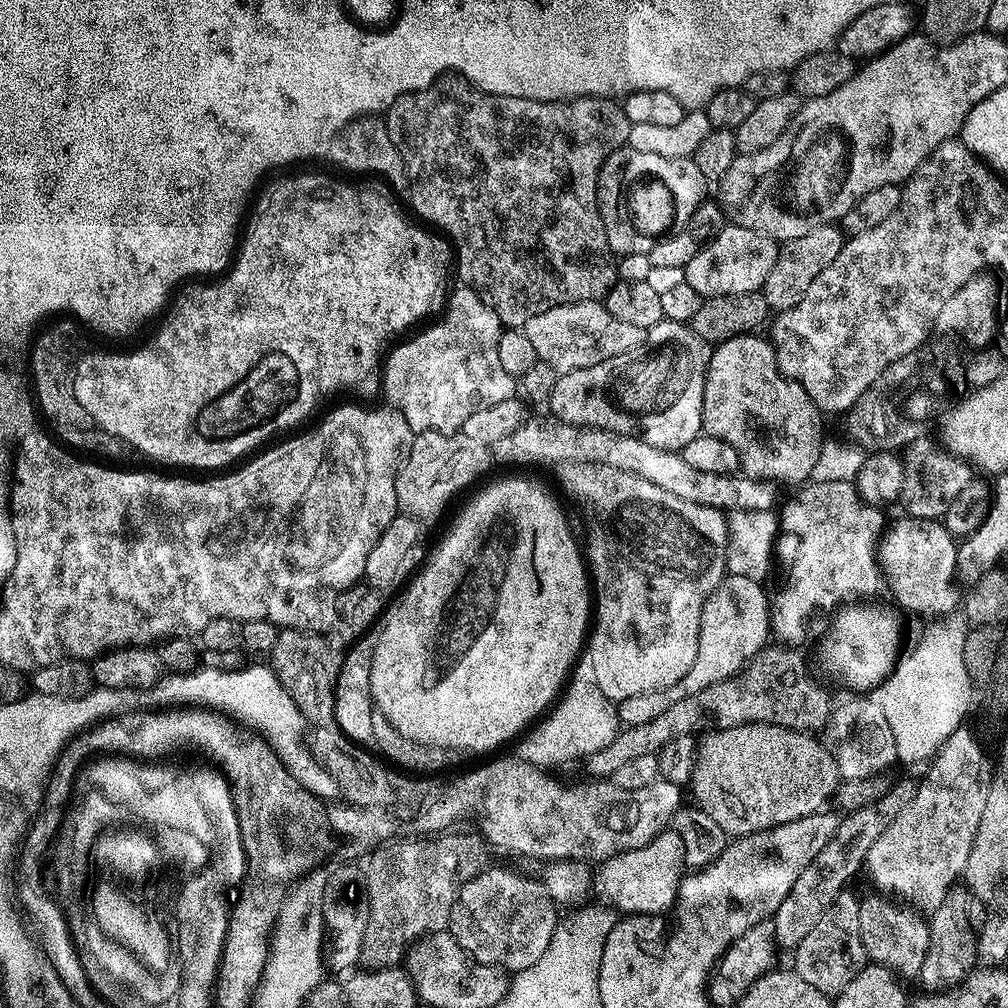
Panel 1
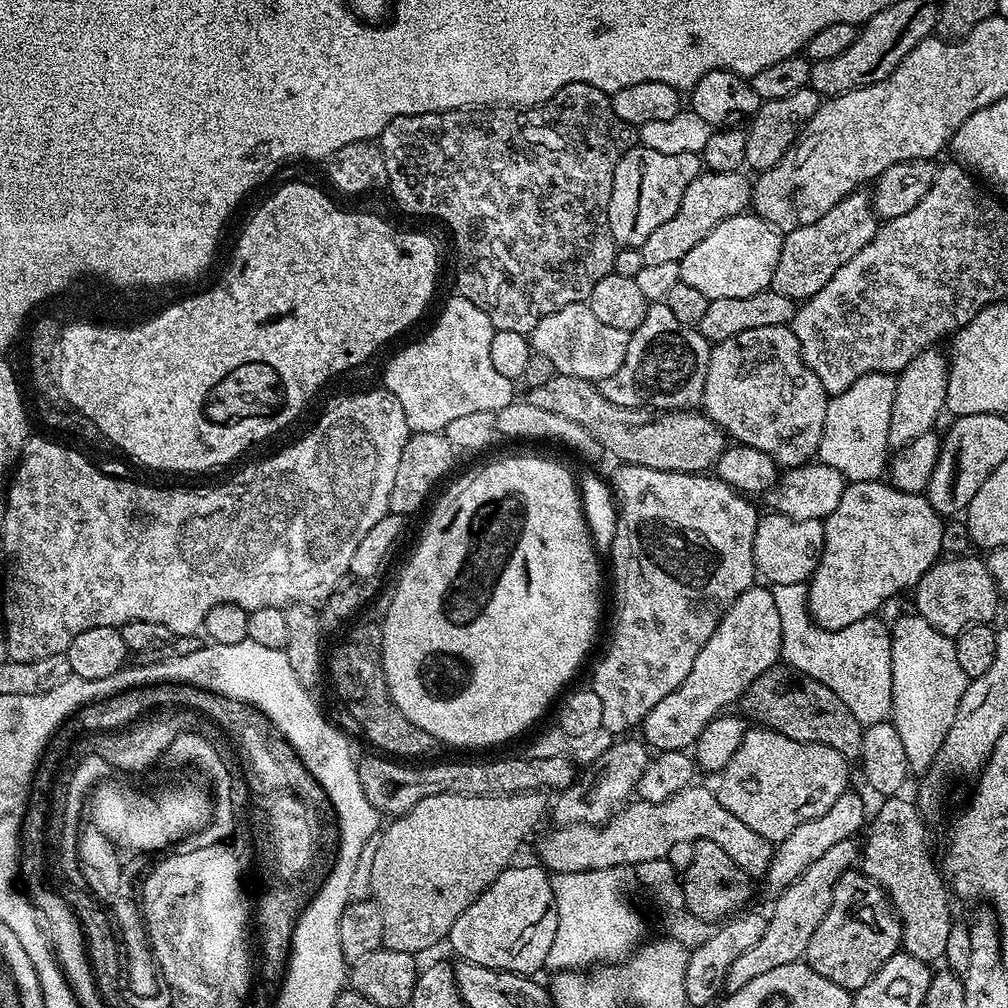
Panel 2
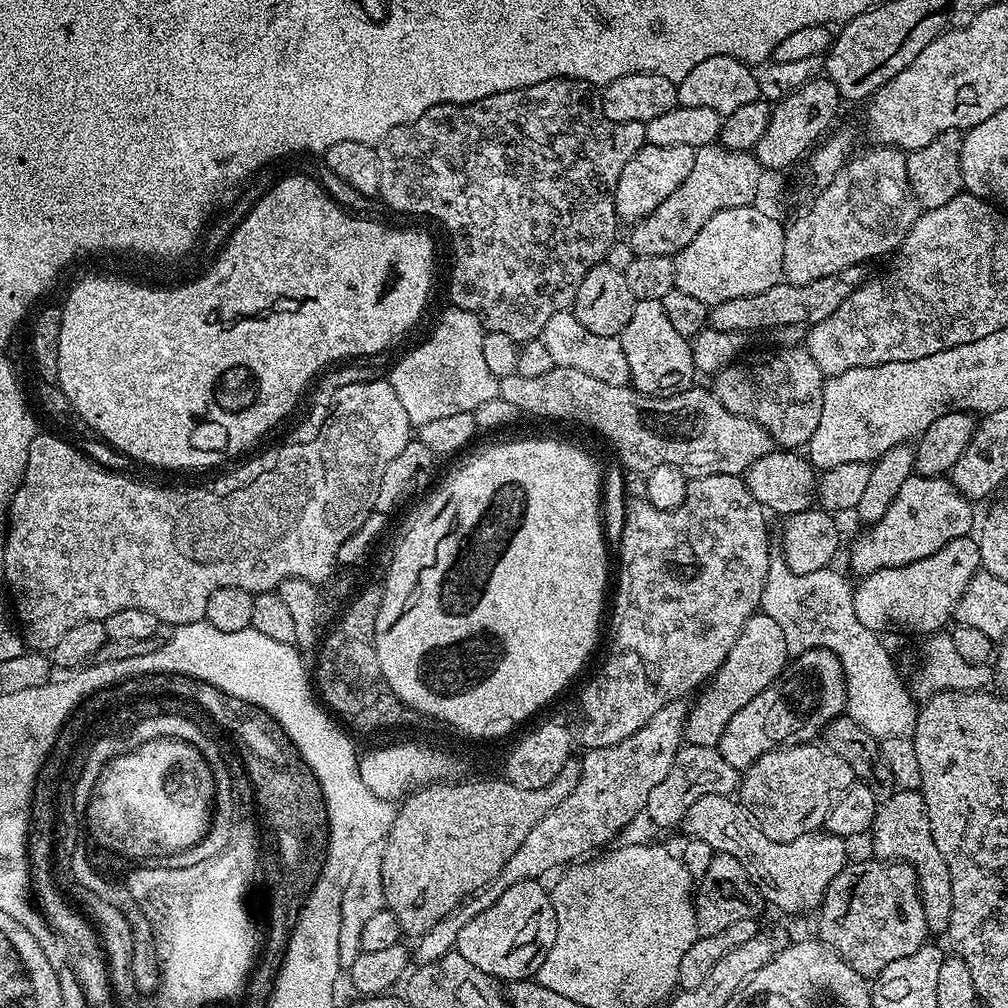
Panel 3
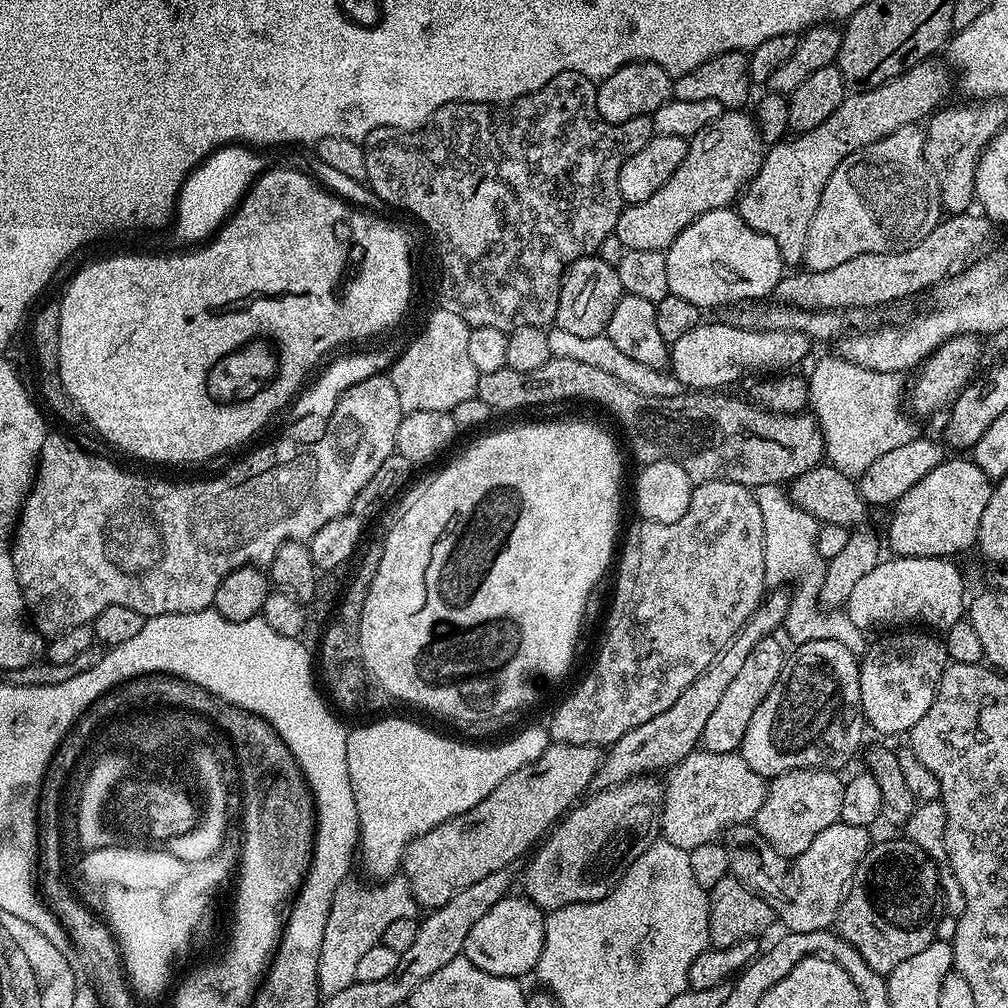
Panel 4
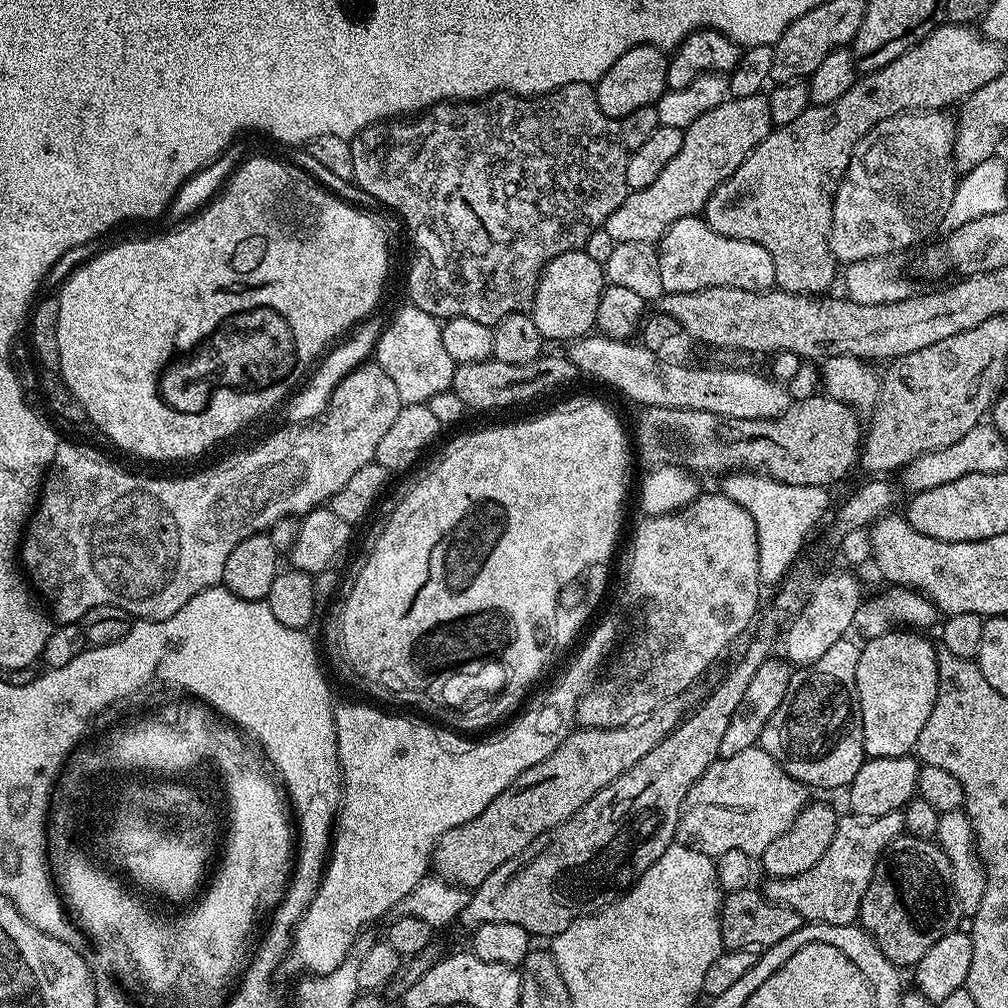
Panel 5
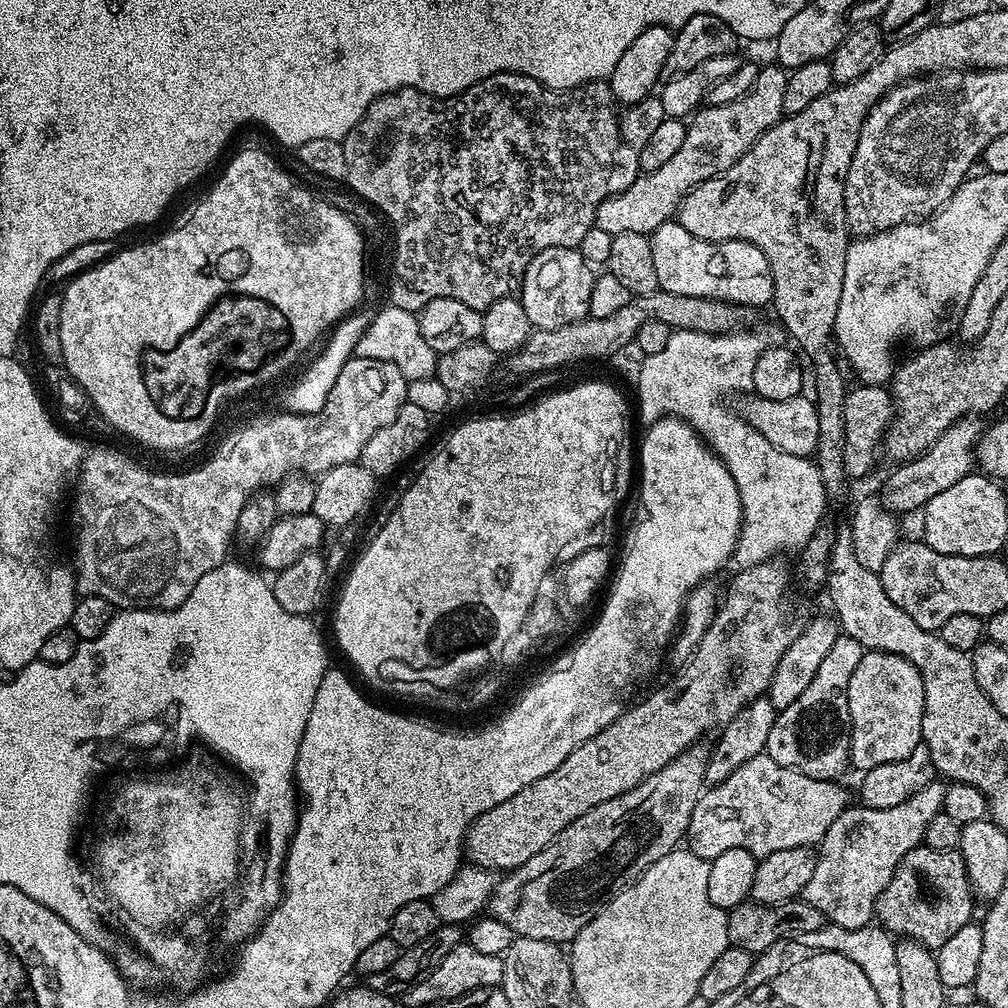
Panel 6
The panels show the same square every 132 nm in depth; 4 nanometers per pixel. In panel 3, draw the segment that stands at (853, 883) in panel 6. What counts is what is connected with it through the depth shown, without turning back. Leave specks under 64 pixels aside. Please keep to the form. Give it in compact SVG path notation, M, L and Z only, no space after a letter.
M710 794L698 798L694 806L684 815L682 828L688 831L687 835L694 840L710 842L710 846L717 854L730 854L742 862L746 874L751 878L752 885L758 889L760 896L769 905L781 908L784 912L812 912L815 913L821 902L824 901L826 890L830 882L849 863L848 848L845 837L833 836L827 830L817 830L806 834L802 838L794 838L790 842L774 842L766 838L766 834L760 829L755 820L748 814L748 809L737 802L732 796L719 796Z

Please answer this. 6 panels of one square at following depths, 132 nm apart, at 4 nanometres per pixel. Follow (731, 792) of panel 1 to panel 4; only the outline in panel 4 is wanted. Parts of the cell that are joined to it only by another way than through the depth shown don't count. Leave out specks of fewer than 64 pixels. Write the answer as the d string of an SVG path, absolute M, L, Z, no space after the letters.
M803 768L771 777L754 827L777 854L791 858L810 850L810 842L814 842L826 826L840 820L845 781L836 776L839 775L827 768Z

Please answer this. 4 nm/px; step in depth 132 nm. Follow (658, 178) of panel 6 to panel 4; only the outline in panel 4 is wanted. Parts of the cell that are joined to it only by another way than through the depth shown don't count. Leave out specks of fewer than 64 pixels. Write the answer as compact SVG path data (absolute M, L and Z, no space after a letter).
M725 110L717 120L710 122L710 126L698 130L698 134L694 134L688 140L686 158L682 158L682 166L678 166L678 170L674 170L670 178L666 178L666 183L655 194L650 194L646 202L634 202L620 211L614 235L618 242L622 242L624 249L630 252L634 250L664 252L674 242L674 238L678 238L678 234L686 230L686 226L690 226L698 217L710 210L729 207L748 187L762 166L766 145L760 139L755 119L746 113L744 110Z

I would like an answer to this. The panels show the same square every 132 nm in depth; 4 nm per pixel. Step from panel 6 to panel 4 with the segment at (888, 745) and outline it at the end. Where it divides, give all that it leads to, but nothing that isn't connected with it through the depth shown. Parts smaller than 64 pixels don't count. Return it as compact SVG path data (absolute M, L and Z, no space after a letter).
M896 630L893 636L884 636L867 645L860 660L860 705L869 729L884 736L896 736L899 732L911 733L912 727L930 710L946 665L949 663L948 650L943 639L927 636L924 630Z

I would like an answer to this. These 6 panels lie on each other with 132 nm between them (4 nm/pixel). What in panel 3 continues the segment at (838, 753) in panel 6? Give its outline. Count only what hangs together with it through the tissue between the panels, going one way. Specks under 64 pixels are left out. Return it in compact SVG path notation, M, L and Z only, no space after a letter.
M825 648L806 650L789 663L781 679L762 690L754 702L746 702L746 706L726 722L718 751L737 770L749 768L770 750L815 741L824 727L845 711L847 702L844 671L836 655Z

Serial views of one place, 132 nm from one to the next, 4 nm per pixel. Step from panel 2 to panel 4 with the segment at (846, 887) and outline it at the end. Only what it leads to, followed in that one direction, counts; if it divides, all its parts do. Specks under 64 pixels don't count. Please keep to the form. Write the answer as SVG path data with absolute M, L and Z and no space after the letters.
M907 838L899 839L884 840L881 844L873 843L869 847L866 858L852 876L851 887L840 904L834 925L839 936L850 942L850 946L854 946L858 954L862 954L866 966L881 974L892 972L898 962L906 962L906 958L926 950L926 946L937 939L940 916L945 915L937 861L926 855L914 842Z

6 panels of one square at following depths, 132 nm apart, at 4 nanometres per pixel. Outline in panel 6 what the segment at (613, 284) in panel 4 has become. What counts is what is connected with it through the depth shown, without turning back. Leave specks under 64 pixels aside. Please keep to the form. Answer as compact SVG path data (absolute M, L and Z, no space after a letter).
M551 248L539 252L530 266L526 266L518 298L533 329L554 330L558 326L570 326L570 322L588 319L590 290L594 290L595 281L593 265L582 258L579 248Z

